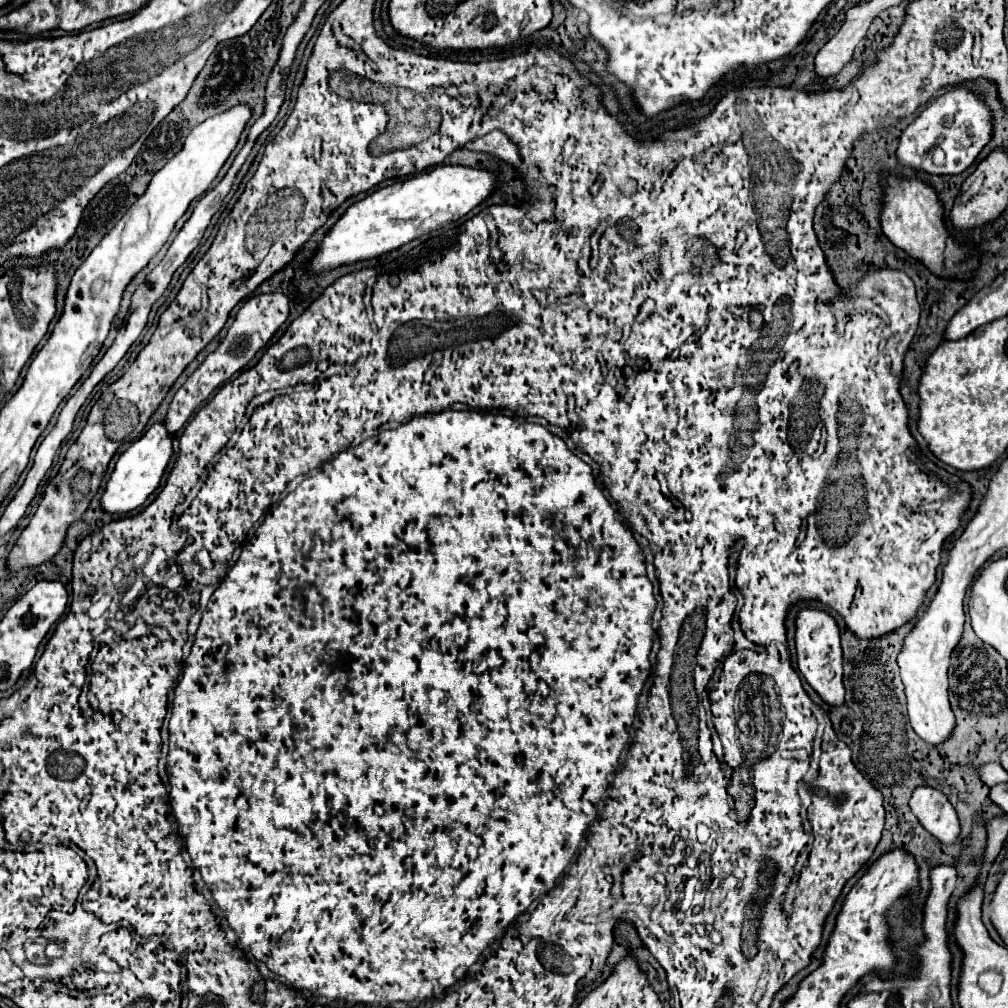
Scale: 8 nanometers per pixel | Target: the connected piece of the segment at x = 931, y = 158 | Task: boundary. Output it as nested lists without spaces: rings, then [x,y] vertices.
[[[963,88],[947,90],[903,132],[897,148],[897,160],[927,174],[961,174],[973,164],[977,154],[991,138],[991,114],[977,92]]]

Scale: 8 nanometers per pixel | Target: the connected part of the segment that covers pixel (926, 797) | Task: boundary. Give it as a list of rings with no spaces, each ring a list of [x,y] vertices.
[[[917,786],[909,806],[921,826],[943,844],[957,844],[961,838],[959,816],[949,798],[931,786]]]

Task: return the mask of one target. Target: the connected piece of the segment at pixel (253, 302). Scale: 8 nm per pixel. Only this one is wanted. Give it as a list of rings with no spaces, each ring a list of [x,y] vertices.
[[[273,292],[273,294],[257,294],[253,298],[249,298],[237,312],[237,318],[233,322],[233,326],[229,328],[225,340],[221,342],[221,346],[211,352],[205,362],[187,378],[187,382],[177,390],[171,406],[169,406],[169,412],[167,412],[167,418],[165,418],[165,424],[167,424],[167,430],[171,434],[175,434],[185,422],[187,418],[211,396],[211,392],[215,388],[219,388],[223,382],[227,382],[235,372],[239,372],[243,366],[247,366],[251,362],[251,358],[257,354],[259,348],[263,348],[271,336],[279,330],[279,326],[287,320],[289,316],[289,300],[279,294],[279,292]]]

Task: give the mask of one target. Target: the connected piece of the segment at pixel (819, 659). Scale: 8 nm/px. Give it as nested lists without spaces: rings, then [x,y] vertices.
[[[801,610],[795,620],[797,634],[797,668],[807,680],[807,684],[829,704],[829,706],[841,706],[845,700],[845,688],[843,688],[843,656],[839,646],[839,628],[835,620],[821,610]]]

